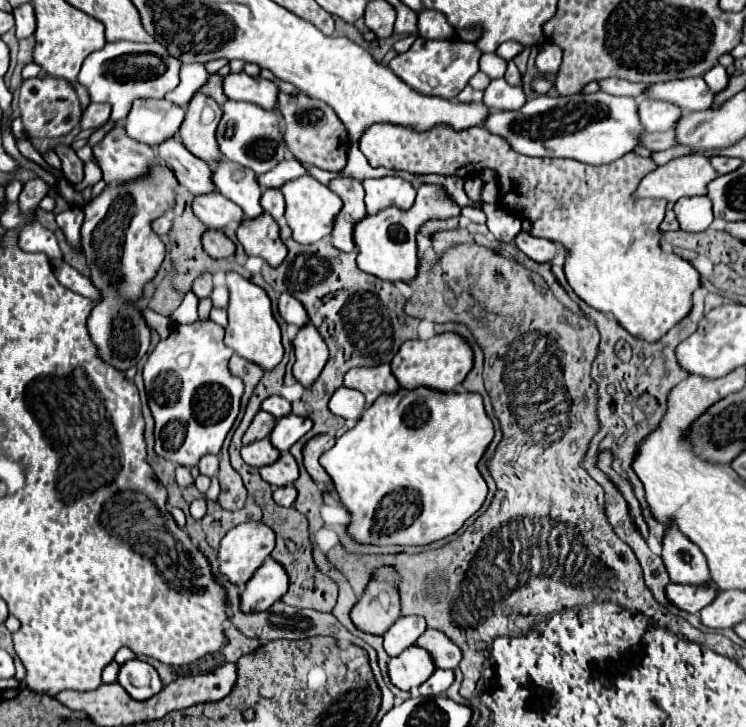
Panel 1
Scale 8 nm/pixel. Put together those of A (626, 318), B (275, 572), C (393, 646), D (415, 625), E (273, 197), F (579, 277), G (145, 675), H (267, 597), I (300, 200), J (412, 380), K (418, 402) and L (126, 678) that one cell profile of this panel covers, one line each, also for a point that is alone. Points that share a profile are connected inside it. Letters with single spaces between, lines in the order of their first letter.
A F
B H
C D
E
G L
I
J
K

